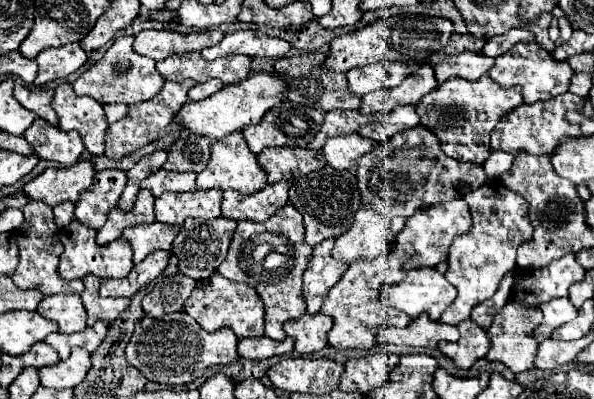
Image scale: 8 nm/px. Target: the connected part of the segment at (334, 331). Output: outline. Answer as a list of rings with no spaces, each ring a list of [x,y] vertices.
[[[463,198],[451,200],[451,202],[439,202],[439,204],[419,210],[411,218],[407,218],[405,228],[397,234],[395,250],[391,250],[387,256],[379,256],[371,262],[367,262],[367,260],[353,262],[349,266],[349,270],[343,274],[343,278],[331,288],[331,292],[325,298],[323,308],[321,308],[323,314],[333,316],[333,328],[327,334],[329,344],[333,348],[337,348],[337,346],[371,348],[377,342],[381,328],[385,328],[385,326],[407,328],[411,324],[411,318],[401,310],[387,308],[381,300],[381,290],[385,286],[397,284],[413,268],[423,268],[423,266],[435,268],[441,260],[445,260],[453,238],[461,232],[467,232],[469,228],[471,228],[471,214],[469,214],[467,202]]]

